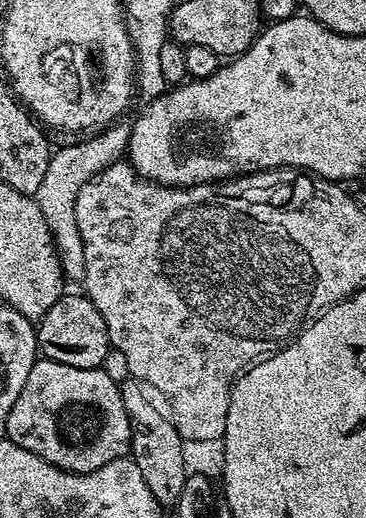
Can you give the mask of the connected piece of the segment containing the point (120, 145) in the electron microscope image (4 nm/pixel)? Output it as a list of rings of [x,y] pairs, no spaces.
[[[113,124],[89,141],[57,147],[48,160],[48,172],[44,172],[44,180],[40,180],[40,188],[32,196],[34,201],[38,203],[40,212],[44,212],[44,220],[52,232],[54,247],[58,250],[58,258],[62,262],[63,275],[69,281],[71,278],[72,281],[81,283],[86,277],[84,272],[84,240],[80,240],[80,227],[76,225],[76,208],[74,207],[76,196],[88,180],[92,180],[100,171],[107,170],[113,162],[119,161],[127,153],[130,141],[130,126],[122,125]]]

